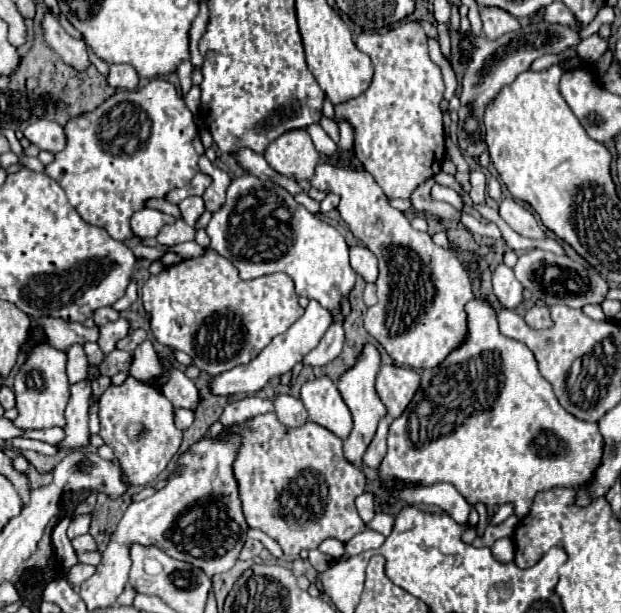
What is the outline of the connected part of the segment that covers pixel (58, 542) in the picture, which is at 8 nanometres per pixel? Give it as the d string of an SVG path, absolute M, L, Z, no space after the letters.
M61 515L55 529L53 529L53 535L51 535L51 541L53 541L53 549L55 549L55 555L59 559L59 563L66 569L69 570L75 563L77 563L77 555L71 547L71 541L67 539L65 531L69 527L71 519L67 515Z

